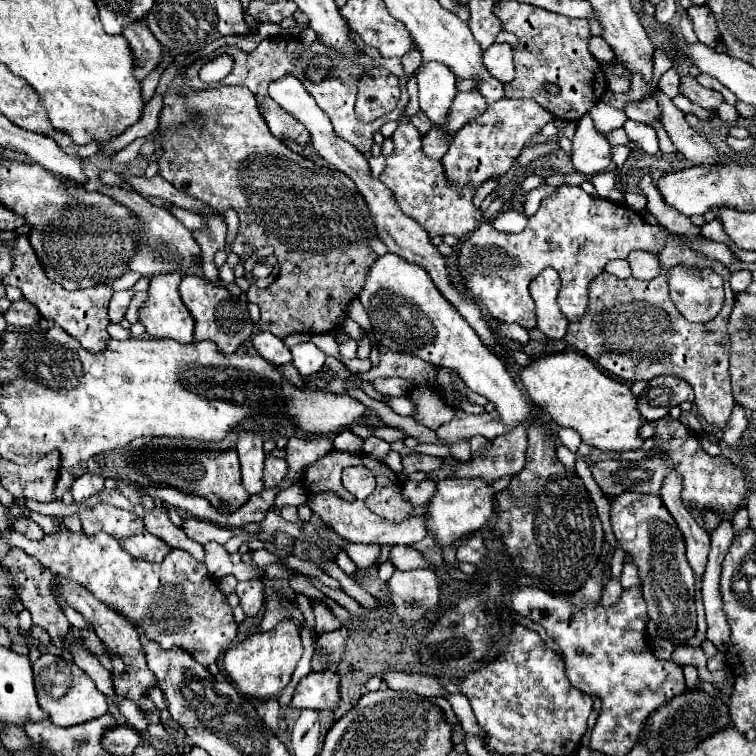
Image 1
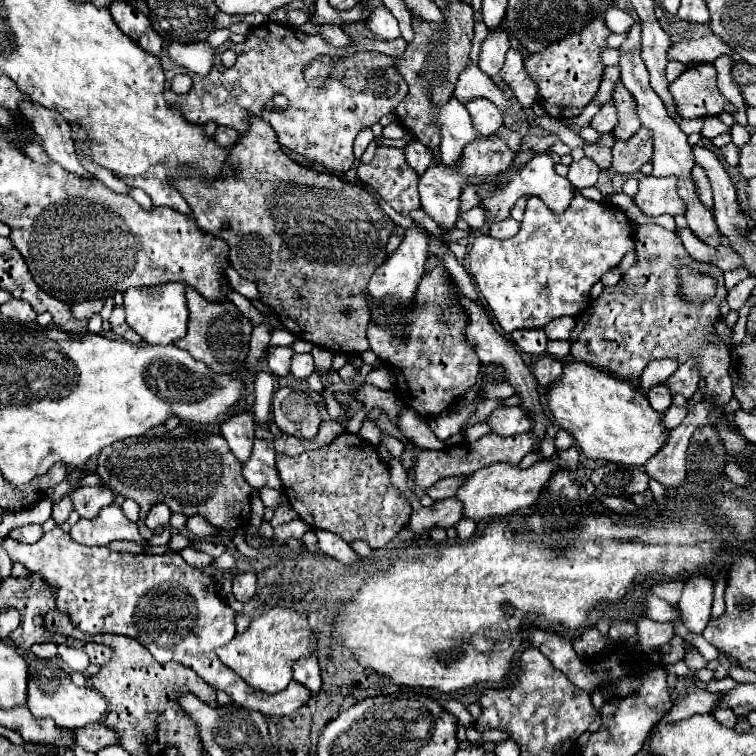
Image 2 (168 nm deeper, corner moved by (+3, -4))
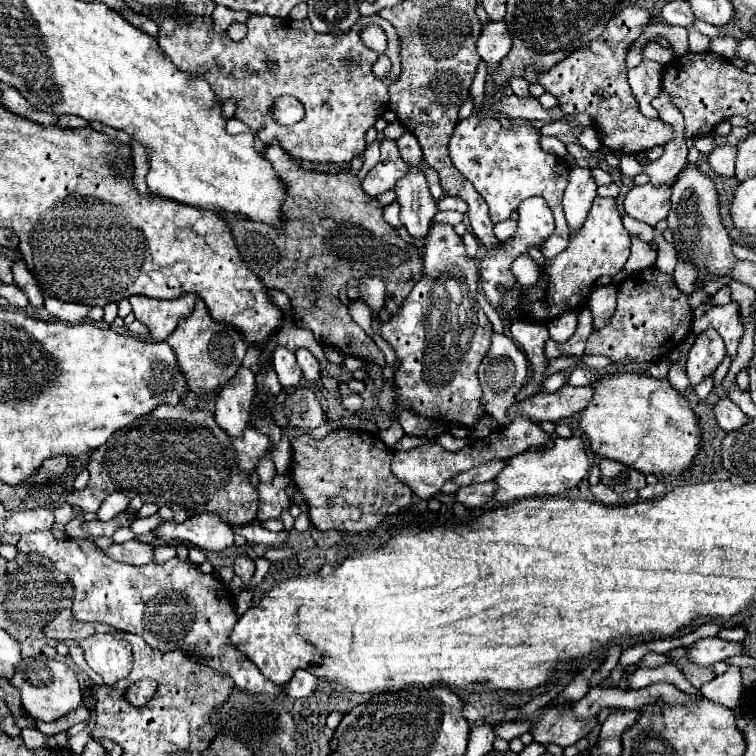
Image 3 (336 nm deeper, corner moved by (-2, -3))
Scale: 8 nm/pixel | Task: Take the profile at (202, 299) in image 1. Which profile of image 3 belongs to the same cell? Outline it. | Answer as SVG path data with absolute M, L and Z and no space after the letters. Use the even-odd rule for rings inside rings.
M196 299L194 313L188 317L188 321L182 323L182 327L176 327L176 331L170 335L170 339L166 339L166 343L176 351L178 363L190 383L190 391L200 395L216 389L218 385L234 377L248 349L248 341L242 337L242 333L236 327L214 321L206 311L202 299Z

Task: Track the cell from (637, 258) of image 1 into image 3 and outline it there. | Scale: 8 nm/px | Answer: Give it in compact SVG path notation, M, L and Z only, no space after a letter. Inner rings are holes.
M634 241L632 243L632 253L628 263L625 263L624 269L628 274L640 273L655 264L657 258L657 249L654 249L649 243ZM639 271L639 272L635 272Z

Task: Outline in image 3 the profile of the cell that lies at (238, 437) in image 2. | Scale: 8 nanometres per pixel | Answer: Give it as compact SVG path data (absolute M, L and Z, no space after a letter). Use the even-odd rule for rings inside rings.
M240 367L228 387L216 397L216 423L230 435L242 437L244 427L250 425L252 403L256 397L256 375L252 369Z

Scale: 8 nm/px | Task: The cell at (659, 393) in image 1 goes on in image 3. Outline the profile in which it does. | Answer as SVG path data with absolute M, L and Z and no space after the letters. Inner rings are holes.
M706 329L698 335L696 343L692 345L686 361L686 375L692 385L698 385L702 379L712 377L720 361L724 359L726 349L722 337L714 329Z

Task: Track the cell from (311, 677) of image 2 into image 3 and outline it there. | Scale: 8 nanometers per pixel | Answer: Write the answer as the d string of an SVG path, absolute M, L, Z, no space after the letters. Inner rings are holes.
M298 669L294 673L294 677L290 679L290 683L286 685L286 693L292 697L292 699L302 699L302 697L310 697L314 691L316 691L316 683L318 683L318 677L310 675L308 671L302 671Z

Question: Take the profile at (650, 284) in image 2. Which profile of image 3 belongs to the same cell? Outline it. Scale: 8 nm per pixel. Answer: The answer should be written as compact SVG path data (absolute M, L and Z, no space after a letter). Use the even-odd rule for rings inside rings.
M652 265L650 269L630 275L626 277L620 285L618 285L618 305L614 311L614 319L610 319L608 325L604 325L602 329L594 329L592 335L586 341L586 351L588 355L604 355L614 363L622 363L626 365L626 359L634 359L636 363L654 363L664 359L666 355L670 355L670 351L678 349L684 339L688 337L688 333L692 331L692 317L694 317L694 309L688 301L690 295L682 293L674 281L674 275L666 275L662 273L656 265Z

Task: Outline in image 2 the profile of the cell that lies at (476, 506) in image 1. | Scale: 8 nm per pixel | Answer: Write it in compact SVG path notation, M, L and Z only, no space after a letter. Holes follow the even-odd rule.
M575 445L567 450L555 450L555 456L551 458L541 458L529 468L519 468L511 466L507 462L497 462L487 468L477 470L471 474L465 484L457 490L457 498L463 502L463 516L473 518L473 520L483 520L483 518L495 518L495 516L511 516L527 506L531 506L537 496L545 490L547 482L557 470L577 470L579 466L579 452Z

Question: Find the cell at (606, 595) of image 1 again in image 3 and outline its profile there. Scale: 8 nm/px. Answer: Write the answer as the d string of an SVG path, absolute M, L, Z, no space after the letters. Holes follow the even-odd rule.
M704 637L698 639L696 643L684 647L688 657L692 659L692 663L696 665L712 665L716 661L724 661L726 657L732 655L742 655L742 647L738 643L730 643L730 641L722 641L718 637Z

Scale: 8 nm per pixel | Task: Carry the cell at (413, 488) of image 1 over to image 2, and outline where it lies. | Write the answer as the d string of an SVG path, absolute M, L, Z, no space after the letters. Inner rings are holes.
M453 476L453 478L445 478L445 480L439 480L437 484L433 484L433 488L429 488L429 496L433 500L445 500L449 496L455 496L459 486L465 482L465 476Z

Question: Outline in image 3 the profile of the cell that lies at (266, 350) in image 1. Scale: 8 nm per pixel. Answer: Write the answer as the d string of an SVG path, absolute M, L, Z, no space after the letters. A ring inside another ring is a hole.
M276 347L272 363L274 363L274 369L278 373L282 387L292 387L292 385L300 383L302 371L300 371L300 367L296 363L296 355L292 351L288 351L286 347Z

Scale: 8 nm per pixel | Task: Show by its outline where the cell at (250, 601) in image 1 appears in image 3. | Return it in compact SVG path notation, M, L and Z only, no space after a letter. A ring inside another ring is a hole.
M242 555L242 557L238 557L238 559L234 561L234 573L242 579L242 585L248 587L248 585L252 583L254 571L256 571L256 565L254 565L254 561L252 561L250 557Z

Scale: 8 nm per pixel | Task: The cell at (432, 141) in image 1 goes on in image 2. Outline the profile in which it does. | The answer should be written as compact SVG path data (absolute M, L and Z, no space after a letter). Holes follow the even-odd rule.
M411 140L405 146L405 158L407 158L407 164L417 172L417 176L423 176L425 170L433 164L431 152L423 144L419 144L419 140Z

